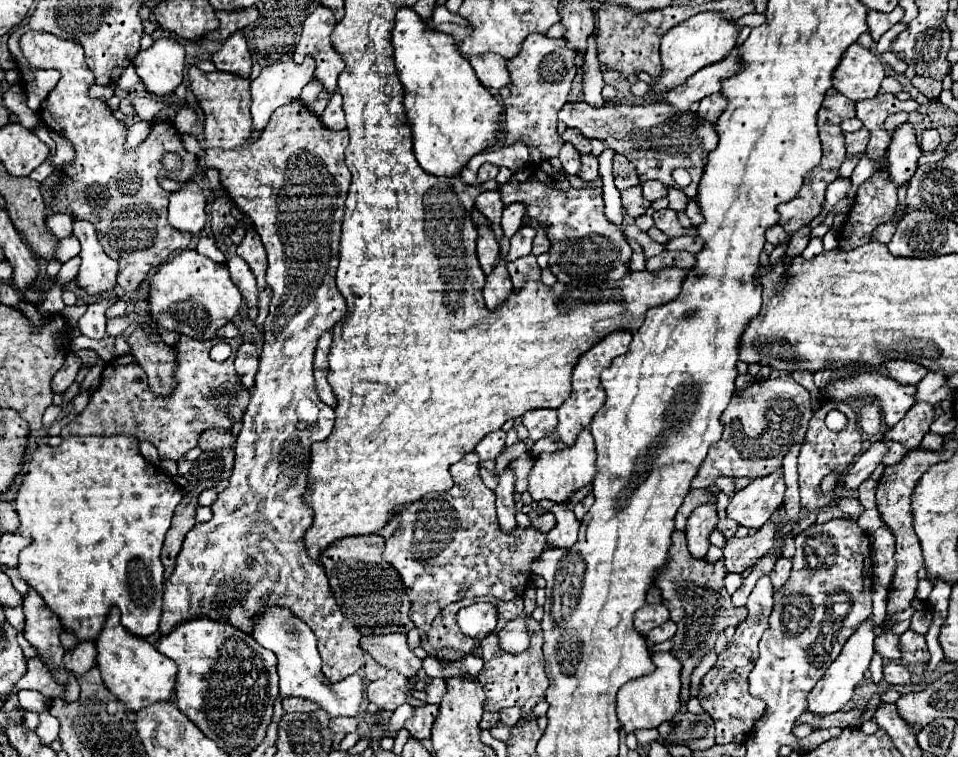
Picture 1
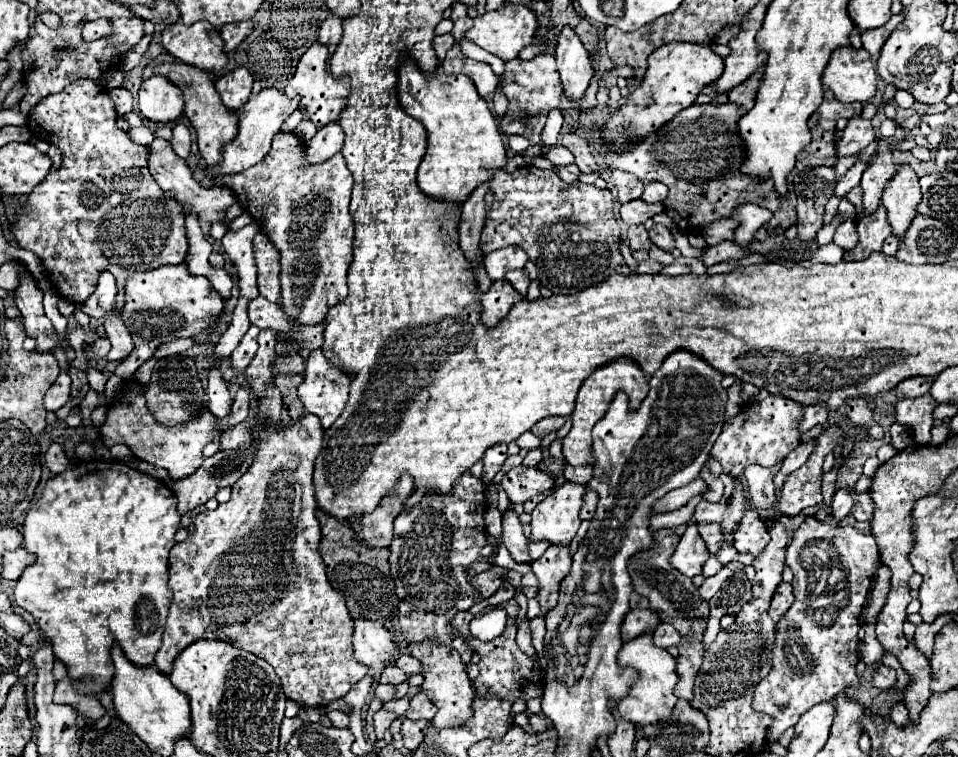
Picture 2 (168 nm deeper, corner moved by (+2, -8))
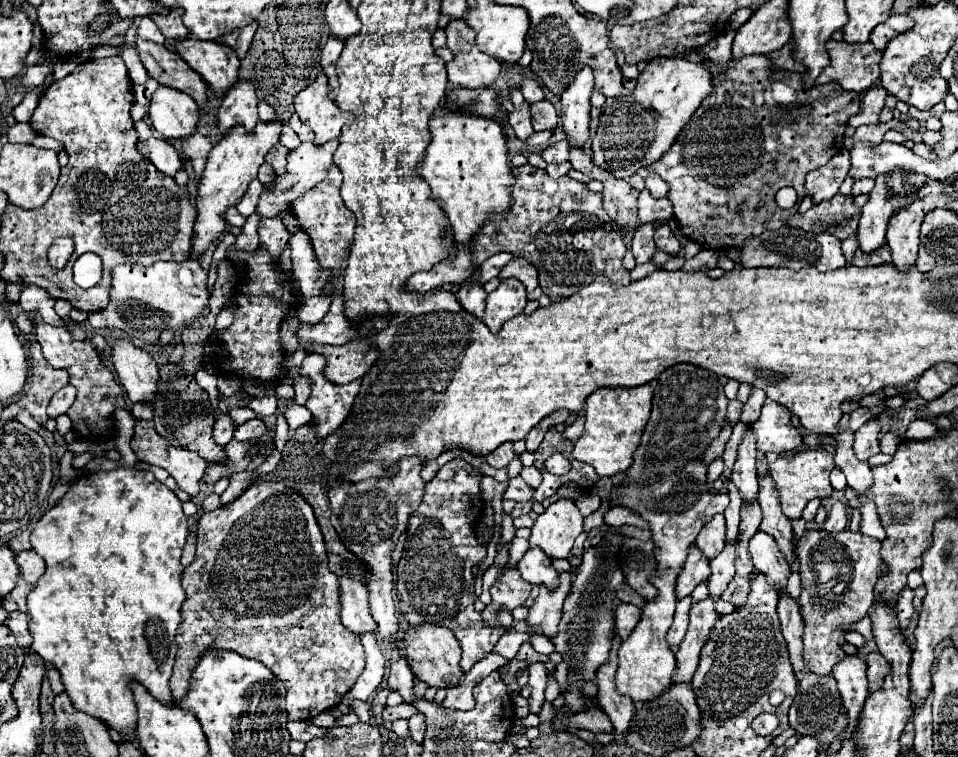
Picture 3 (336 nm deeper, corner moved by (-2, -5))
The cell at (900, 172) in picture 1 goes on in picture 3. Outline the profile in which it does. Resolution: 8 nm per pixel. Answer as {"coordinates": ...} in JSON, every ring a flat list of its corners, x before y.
{"coordinates":[[915,199,907,207,893,213,887,229,887,243,891,247,893,263,899,271,907,271,917,257,919,227,923,223,923,201]]}

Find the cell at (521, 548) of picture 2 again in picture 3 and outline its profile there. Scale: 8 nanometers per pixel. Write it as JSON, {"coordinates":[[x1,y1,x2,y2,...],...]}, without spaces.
{"coordinates":[[539,547,527,549,527,553,517,563,517,569,519,569,521,577,533,585,543,583,551,589,555,589,559,585,559,573,553,569,549,557]]}

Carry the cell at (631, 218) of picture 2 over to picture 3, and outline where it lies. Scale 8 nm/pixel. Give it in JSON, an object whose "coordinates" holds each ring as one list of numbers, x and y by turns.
{"coordinates":[[643,189,639,193,639,199,637,199,639,225,653,223,653,221,659,221,659,219,667,221,671,215,673,215,673,205,671,205,669,199,653,199,647,189]]}

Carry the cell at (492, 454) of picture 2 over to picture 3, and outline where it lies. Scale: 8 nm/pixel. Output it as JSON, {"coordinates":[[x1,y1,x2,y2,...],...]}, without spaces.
{"coordinates":[[503,443,503,445,499,445,495,451,491,451,485,459,487,459,487,463,489,463,491,467,503,469,503,467,507,467,507,463,509,463,513,457,515,457,515,453,513,453,513,443]]}

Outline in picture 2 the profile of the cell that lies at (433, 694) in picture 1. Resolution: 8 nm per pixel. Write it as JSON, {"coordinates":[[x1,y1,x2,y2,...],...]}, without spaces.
{"coordinates":[[421,690,419,694,413,696,411,700,411,706,409,710,403,714,405,718,411,718,411,720,419,720,419,718,425,718,425,720,433,720,435,716,435,704,425,696,425,692]]}

